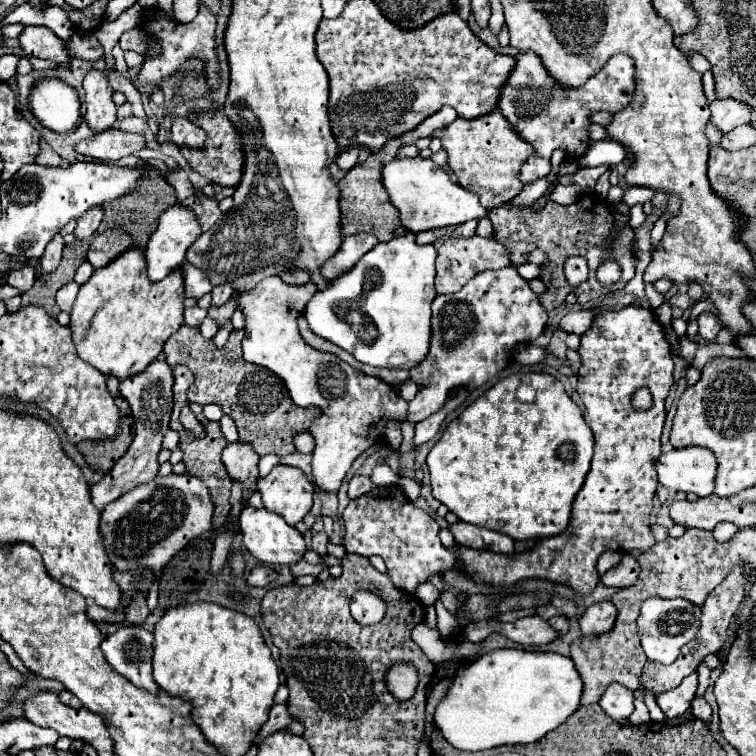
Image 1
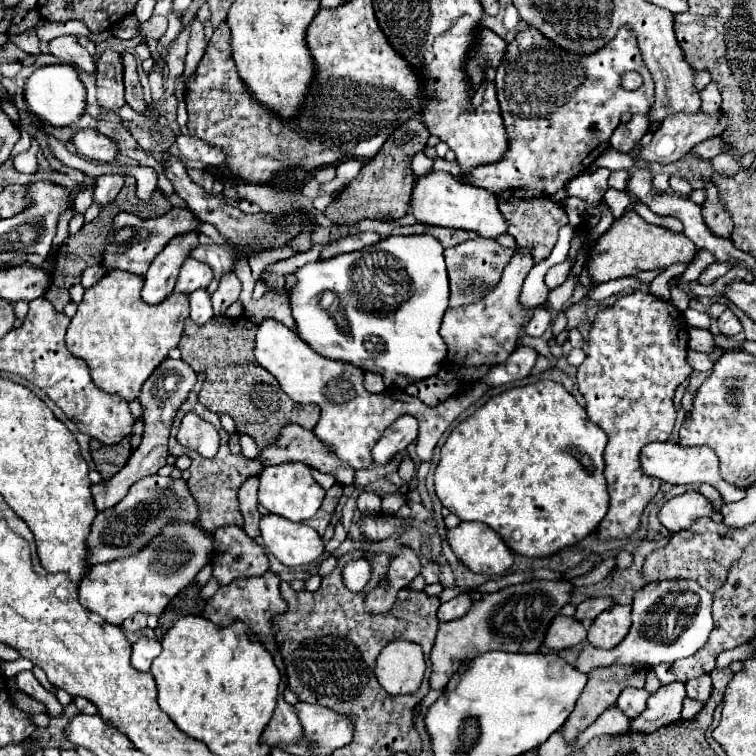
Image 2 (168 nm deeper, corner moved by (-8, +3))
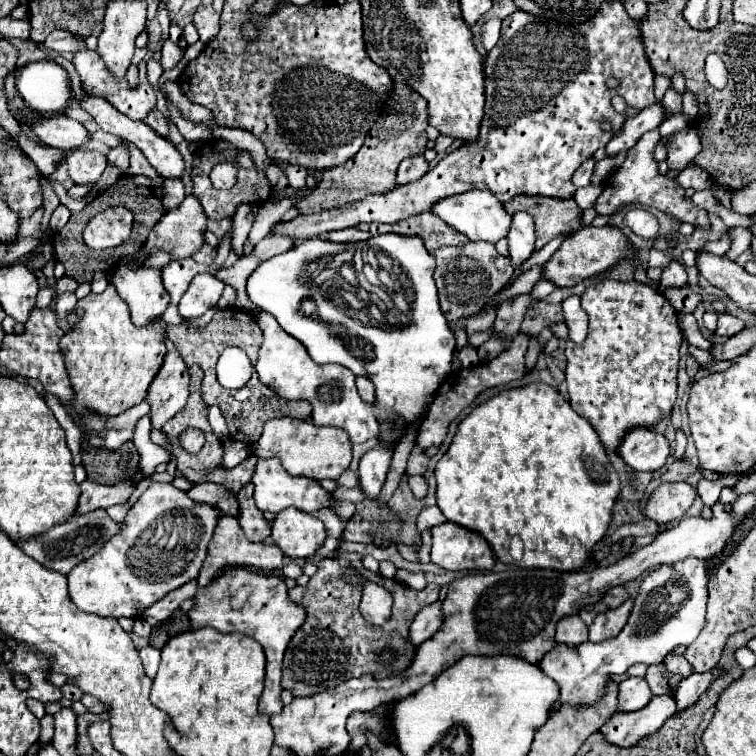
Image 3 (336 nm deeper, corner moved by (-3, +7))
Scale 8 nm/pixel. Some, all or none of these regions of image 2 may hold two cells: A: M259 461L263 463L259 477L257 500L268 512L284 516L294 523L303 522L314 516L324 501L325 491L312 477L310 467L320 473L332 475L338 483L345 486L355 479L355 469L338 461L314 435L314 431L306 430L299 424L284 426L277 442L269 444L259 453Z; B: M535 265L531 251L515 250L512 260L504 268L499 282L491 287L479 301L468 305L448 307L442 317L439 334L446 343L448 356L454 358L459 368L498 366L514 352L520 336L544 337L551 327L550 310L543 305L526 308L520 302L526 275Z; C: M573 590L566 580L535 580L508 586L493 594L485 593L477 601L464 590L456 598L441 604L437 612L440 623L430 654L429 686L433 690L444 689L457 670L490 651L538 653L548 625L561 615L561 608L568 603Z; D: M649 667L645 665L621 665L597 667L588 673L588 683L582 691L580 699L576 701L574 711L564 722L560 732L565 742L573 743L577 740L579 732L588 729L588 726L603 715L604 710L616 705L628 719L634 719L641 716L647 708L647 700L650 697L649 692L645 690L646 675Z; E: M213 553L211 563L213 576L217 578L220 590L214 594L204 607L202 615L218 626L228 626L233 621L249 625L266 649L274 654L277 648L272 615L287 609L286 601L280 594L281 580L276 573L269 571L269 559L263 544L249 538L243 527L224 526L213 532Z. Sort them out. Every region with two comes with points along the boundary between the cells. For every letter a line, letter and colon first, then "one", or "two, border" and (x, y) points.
A: two, border (263, 465), (299, 461), (309, 467)
B: one
C: two, border (473, 600), (466, 613), (458, 619), (440, 621)
D: two, border (643, 688), (627, 686), (617, 697), (616, 704)
E: two, border (268, 571), (266, 570), (261, 575), (235, 579), (222, 585)

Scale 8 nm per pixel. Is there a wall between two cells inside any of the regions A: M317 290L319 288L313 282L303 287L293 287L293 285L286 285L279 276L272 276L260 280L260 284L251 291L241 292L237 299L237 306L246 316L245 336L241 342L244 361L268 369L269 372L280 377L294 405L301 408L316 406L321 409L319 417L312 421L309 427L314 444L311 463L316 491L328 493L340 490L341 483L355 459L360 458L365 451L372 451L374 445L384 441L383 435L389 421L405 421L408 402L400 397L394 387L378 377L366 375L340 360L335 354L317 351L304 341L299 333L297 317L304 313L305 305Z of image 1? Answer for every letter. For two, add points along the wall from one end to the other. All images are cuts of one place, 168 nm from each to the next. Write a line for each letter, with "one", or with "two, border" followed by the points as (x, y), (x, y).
A: one

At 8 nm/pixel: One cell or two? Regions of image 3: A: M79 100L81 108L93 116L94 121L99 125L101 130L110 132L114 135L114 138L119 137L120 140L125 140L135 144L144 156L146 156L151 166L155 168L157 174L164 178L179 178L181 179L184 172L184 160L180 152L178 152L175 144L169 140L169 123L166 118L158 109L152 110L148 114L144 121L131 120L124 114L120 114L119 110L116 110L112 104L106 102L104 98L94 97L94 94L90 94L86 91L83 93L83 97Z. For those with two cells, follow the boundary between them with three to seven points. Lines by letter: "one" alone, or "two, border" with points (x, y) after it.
A: two, border (143, 121), (157, 133), (168, 139)

